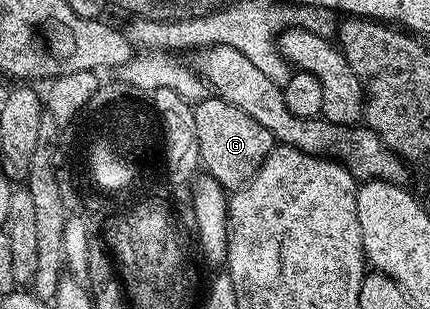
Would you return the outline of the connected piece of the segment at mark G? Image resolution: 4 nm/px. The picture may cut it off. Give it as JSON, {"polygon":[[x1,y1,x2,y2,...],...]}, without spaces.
{"polygon":[[203,97,194,105,194,119,205,176,216,179,216,183,220,183,227,191,247,185,264,159,276,148,275,139,267,129,260,127,260,123,252,119,252,115,244,115,240,107,232,107,232,103,228,103,223,97]]}

